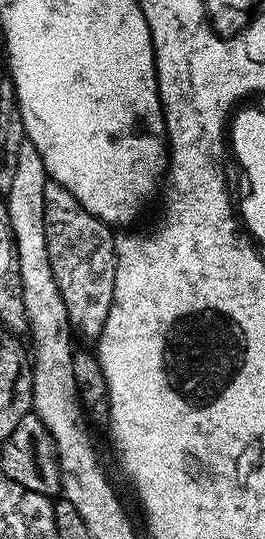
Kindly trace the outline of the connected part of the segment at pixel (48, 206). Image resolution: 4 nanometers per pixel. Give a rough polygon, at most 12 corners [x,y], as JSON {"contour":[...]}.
{"contour":[[44,187],[48,262],[73,332],[97,342],[114,302],[116,233]]}

